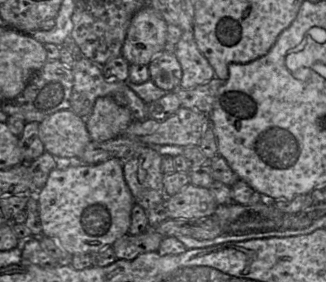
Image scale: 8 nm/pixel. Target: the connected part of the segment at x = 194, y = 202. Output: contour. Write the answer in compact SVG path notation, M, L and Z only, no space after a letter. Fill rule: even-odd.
M188 184L165 200L169 219L198 219L212 217L218 204L207 187Z

